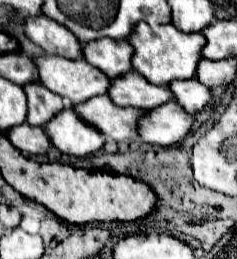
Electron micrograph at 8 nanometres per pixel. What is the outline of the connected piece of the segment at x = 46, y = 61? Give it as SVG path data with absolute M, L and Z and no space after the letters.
M44 53L34 57L34 63L38 67L38 81L70 103L82 103L94 95L102 95L110 87L110 79L84 59L74 61Z

